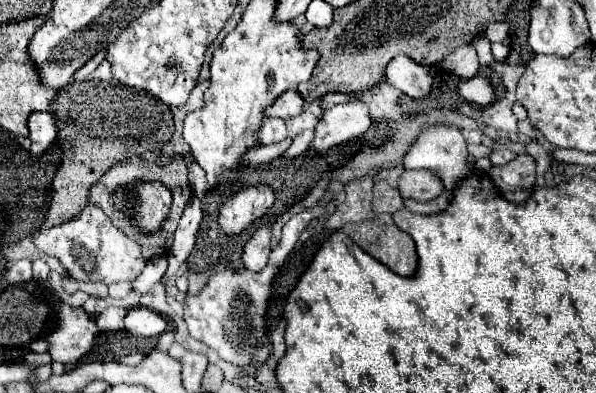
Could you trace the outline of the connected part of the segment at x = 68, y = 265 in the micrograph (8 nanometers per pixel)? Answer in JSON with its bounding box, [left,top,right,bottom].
[33,203,145,285]

